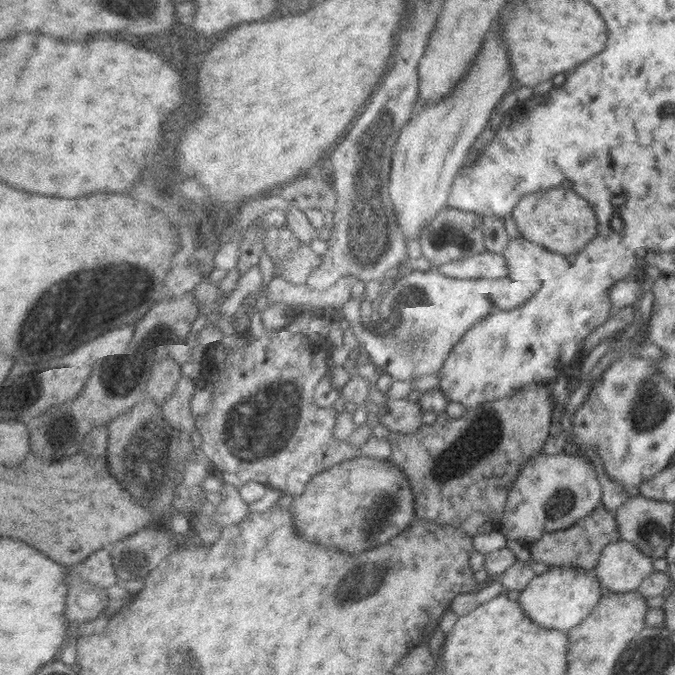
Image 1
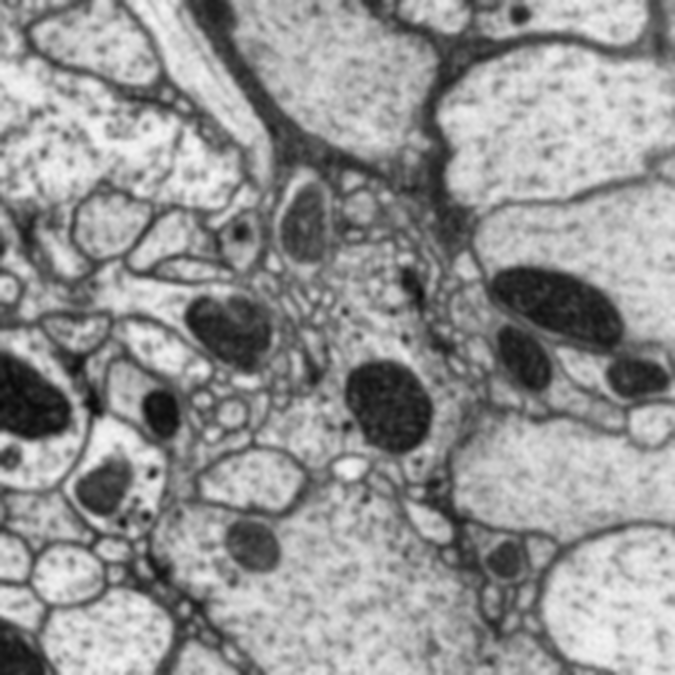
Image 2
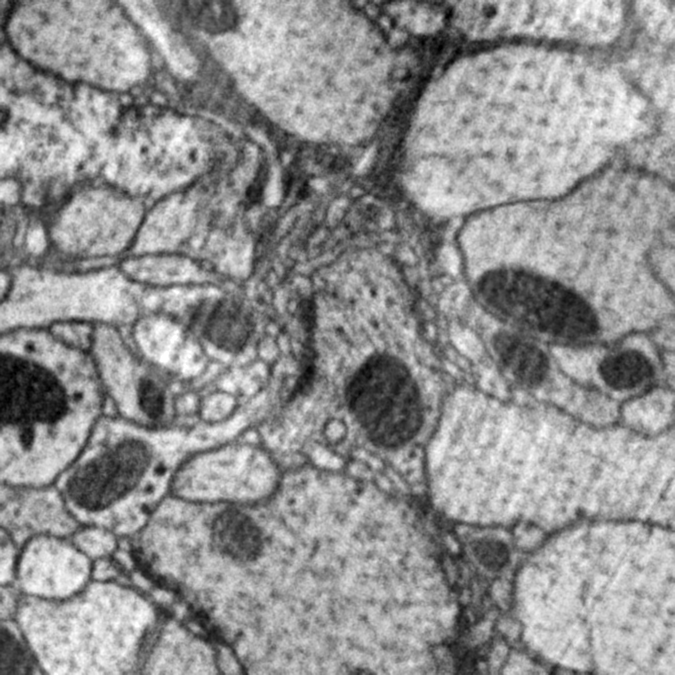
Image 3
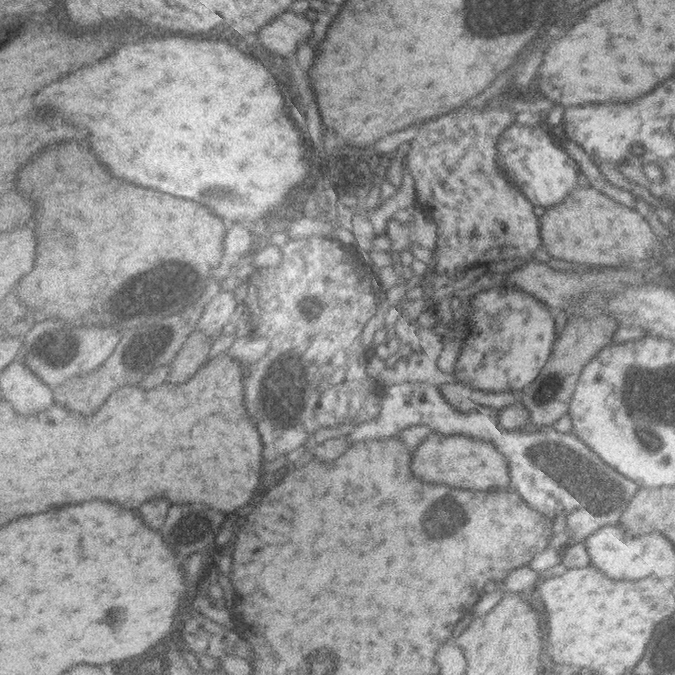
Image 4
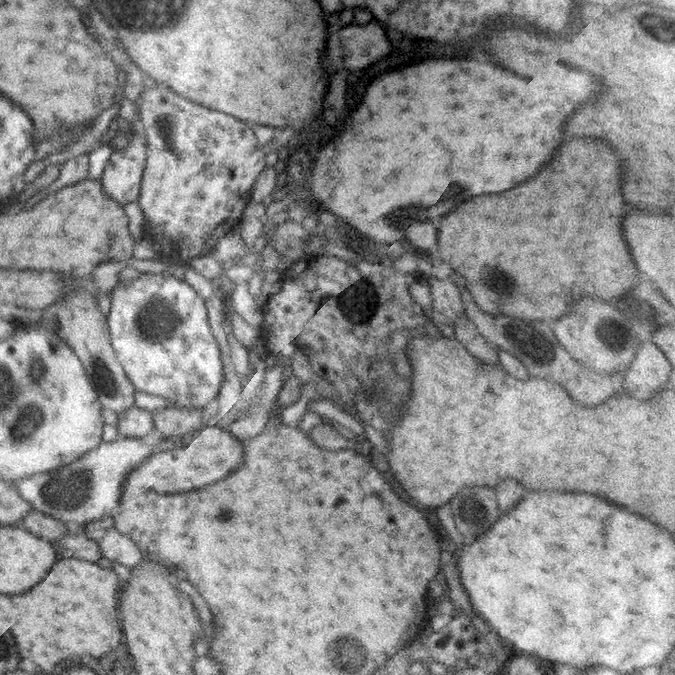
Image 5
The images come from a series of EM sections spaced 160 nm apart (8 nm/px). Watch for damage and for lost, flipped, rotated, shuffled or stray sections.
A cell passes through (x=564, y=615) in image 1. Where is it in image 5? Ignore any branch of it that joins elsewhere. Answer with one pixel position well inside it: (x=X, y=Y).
(x=11, y=559)

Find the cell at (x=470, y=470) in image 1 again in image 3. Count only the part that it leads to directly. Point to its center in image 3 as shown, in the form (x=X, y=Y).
(x=140, y=397)

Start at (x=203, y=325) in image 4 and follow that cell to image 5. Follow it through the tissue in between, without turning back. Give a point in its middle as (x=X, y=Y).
(x=446, y=297)

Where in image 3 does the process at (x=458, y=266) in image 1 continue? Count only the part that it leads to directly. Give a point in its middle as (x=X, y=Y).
(x=153, y=270)

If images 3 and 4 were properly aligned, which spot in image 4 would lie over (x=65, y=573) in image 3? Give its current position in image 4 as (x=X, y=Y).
(x=601, y=563)

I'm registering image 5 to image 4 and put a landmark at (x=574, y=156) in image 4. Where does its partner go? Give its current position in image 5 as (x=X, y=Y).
(x=97, y=158)

